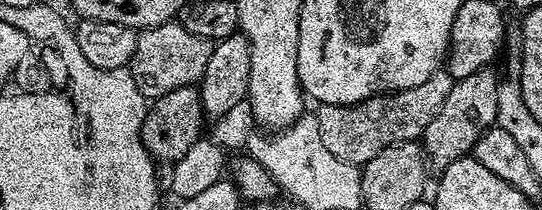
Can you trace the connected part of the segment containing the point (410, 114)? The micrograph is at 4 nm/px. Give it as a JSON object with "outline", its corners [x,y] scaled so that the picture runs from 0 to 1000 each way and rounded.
{"outline":[[[815,324],[799,348],[795,381],[766,400],[766,419],[696,448],[646,505],[592,505],[583,552],[598,695],[627,762],[666,800],[721,686],[771,671],[782,643],[788,590],[803,571],[810,514],[817,514],[817,476],[832,457],[838,386],[827,329]]]}

